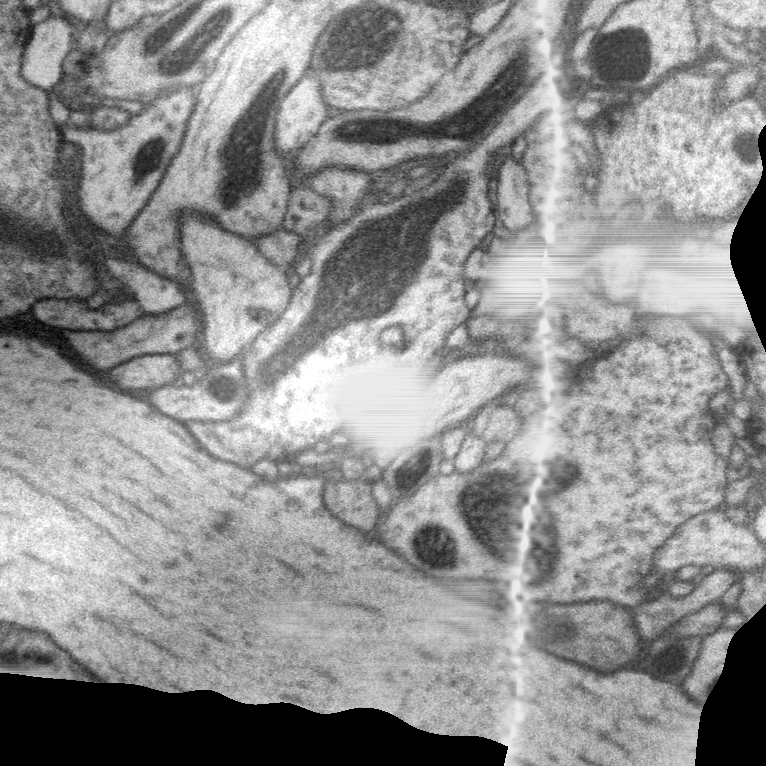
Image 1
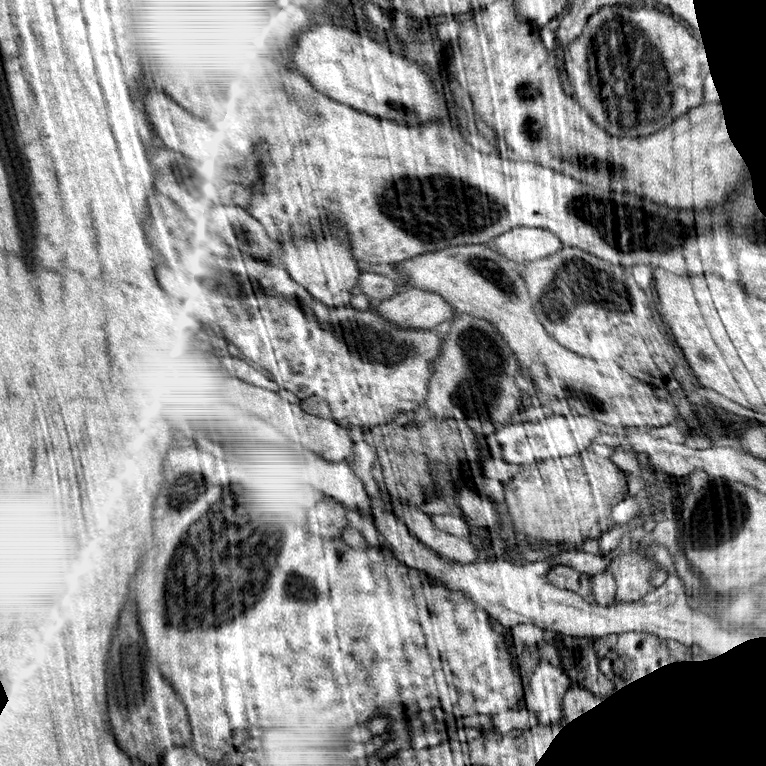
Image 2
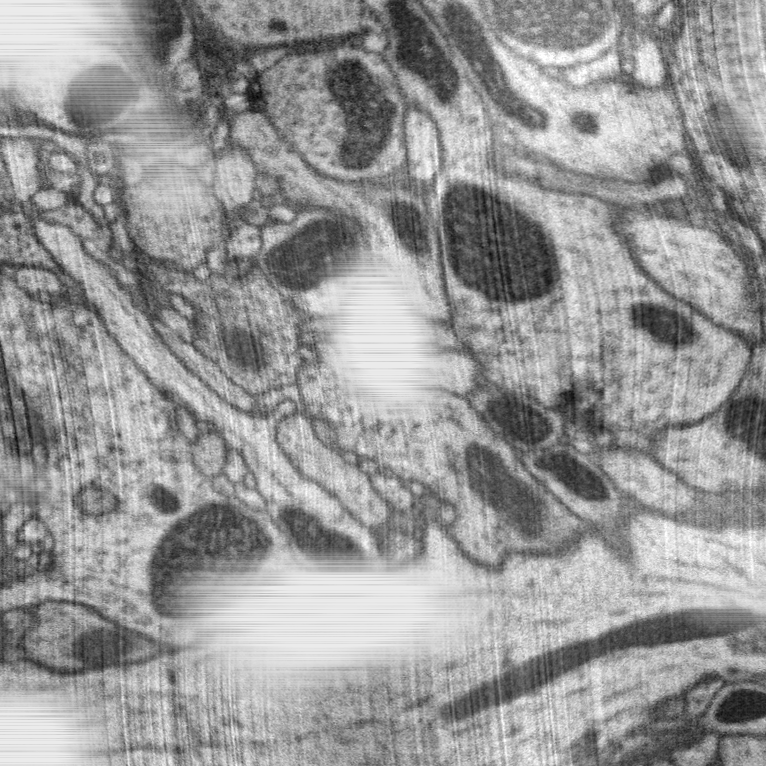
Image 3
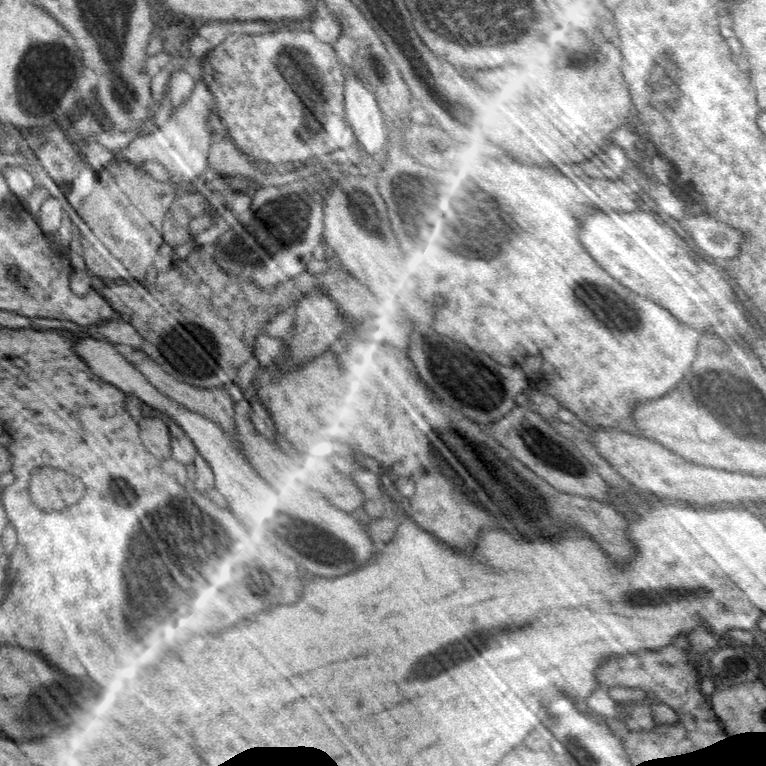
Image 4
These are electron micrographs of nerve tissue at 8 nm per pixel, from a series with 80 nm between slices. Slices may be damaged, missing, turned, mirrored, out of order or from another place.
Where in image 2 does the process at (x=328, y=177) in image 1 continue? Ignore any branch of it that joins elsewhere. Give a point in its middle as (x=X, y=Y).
(x=411, y=307)

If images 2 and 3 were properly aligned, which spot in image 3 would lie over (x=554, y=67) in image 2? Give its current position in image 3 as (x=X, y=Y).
(x=591, y=80)

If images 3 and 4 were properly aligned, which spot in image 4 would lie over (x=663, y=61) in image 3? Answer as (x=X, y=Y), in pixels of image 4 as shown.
(x=610, y=34)

